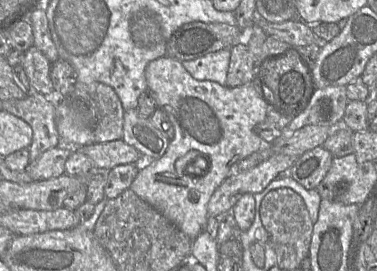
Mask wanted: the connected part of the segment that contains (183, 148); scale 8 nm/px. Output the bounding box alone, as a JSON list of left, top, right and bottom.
[129,56,268,240]

